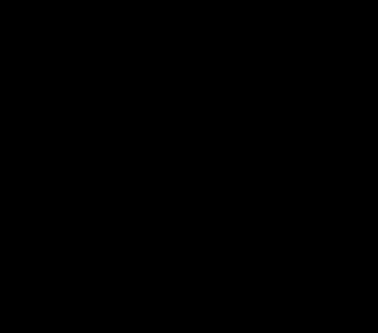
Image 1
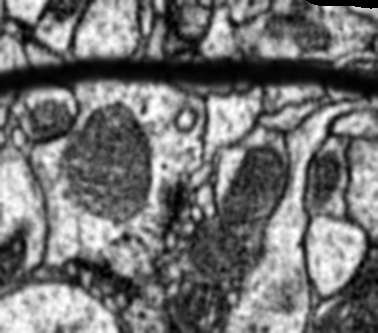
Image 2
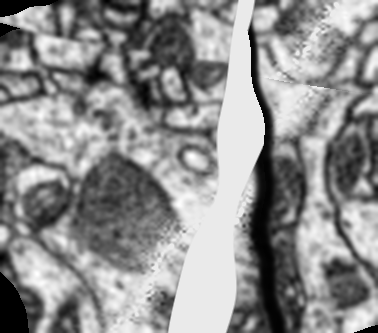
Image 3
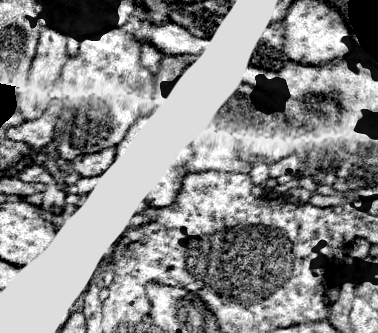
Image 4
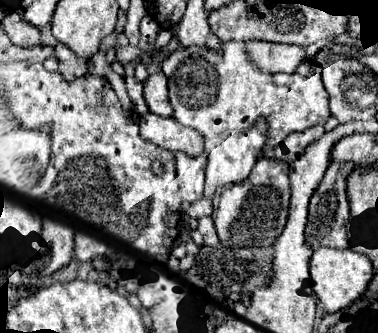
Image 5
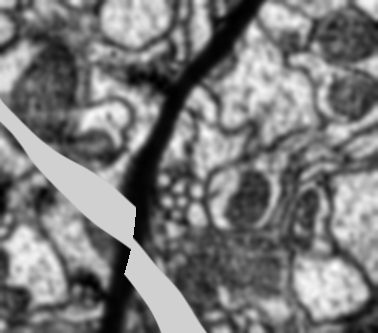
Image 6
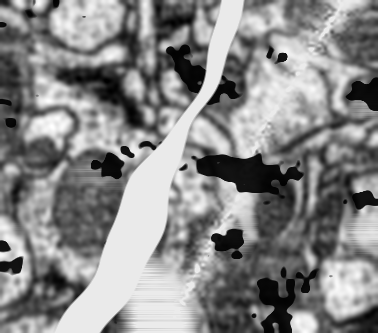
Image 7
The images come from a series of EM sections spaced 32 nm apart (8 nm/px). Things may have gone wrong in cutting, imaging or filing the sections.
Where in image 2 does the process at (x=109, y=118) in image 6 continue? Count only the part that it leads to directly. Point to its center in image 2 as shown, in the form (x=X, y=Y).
(x=51, y=106)

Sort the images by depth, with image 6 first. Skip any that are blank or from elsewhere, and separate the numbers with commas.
6, 7, 4, 5, 2, 3

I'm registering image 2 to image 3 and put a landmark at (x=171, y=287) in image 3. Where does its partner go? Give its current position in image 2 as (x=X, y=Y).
(x=120, y=261)

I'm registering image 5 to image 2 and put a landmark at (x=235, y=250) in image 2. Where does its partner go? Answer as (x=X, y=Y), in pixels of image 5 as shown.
(x=239, y=270)

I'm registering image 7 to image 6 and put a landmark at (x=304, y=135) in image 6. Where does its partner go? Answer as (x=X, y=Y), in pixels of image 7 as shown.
(x=320, y=137)

